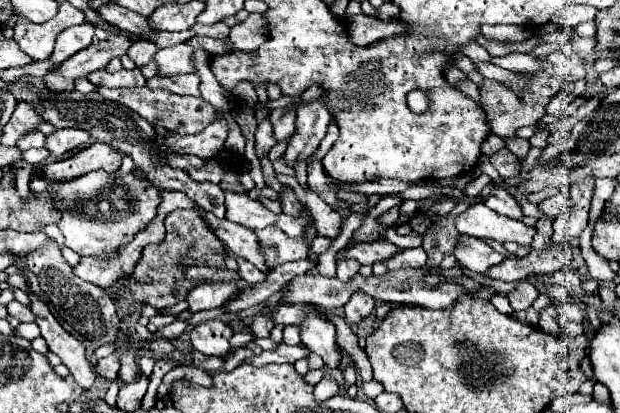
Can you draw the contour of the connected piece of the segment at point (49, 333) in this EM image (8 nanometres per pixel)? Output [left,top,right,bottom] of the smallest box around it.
[26,290,94,388]

